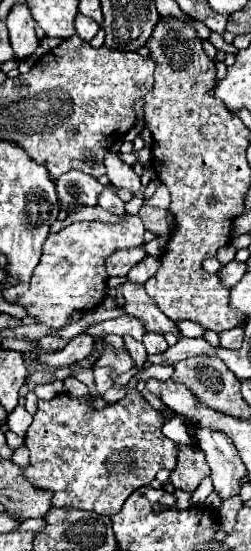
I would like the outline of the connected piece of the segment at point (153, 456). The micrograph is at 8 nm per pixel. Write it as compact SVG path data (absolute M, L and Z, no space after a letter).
M130 390L120 402L108 404L102 410L90 408L88 396L72 398L68 394L58 394L52 400L38 400L38 412L24 436L30 450L30 462L22 466L22 474L30 484L52 492L52 506L56 508L78 508L92 510L96 514L114 516L124 500L140 486L154 480L156 472L162 468L174 470L176 466L176 446L170 438L162 434L162 424L170 420L174 412L162 418L138 390Z

